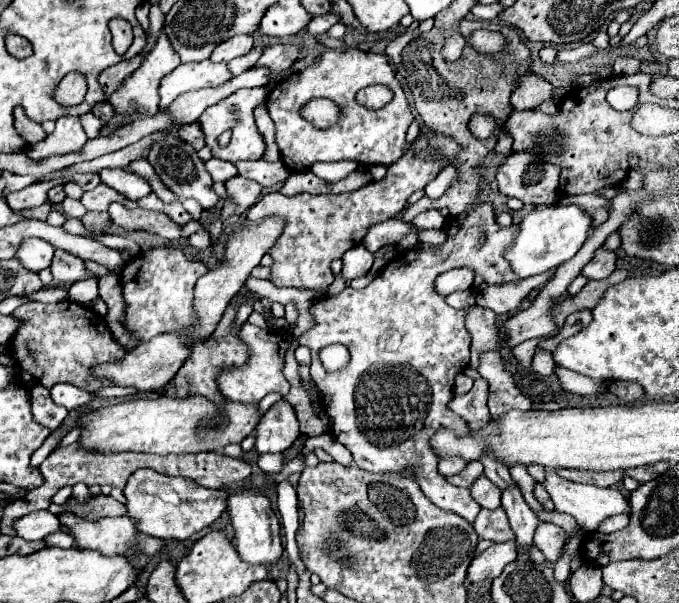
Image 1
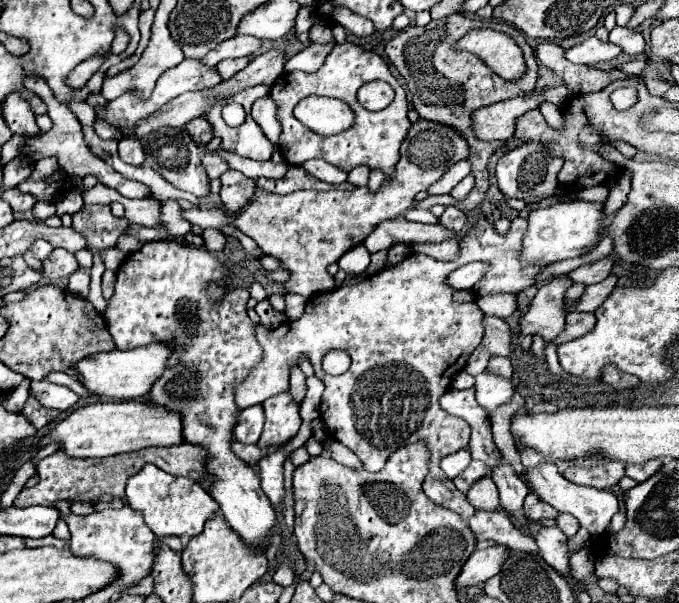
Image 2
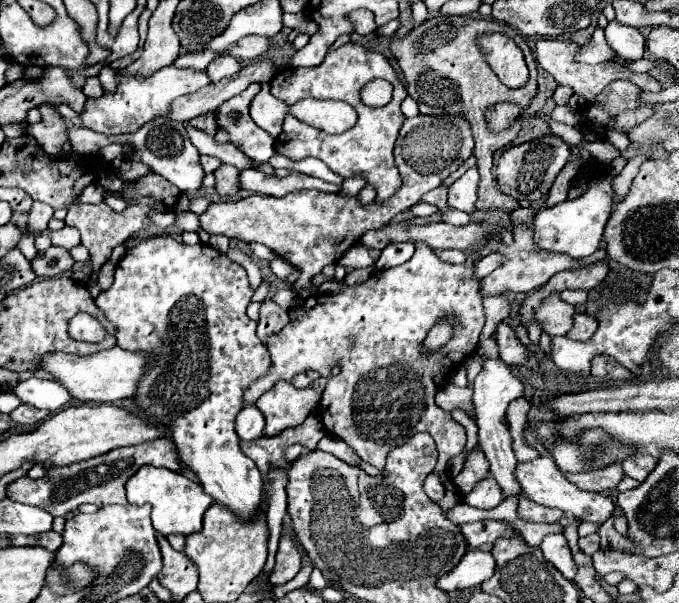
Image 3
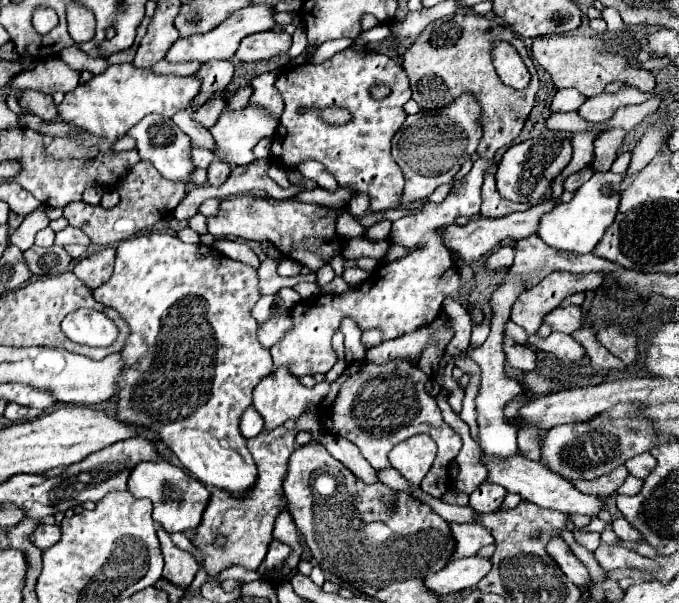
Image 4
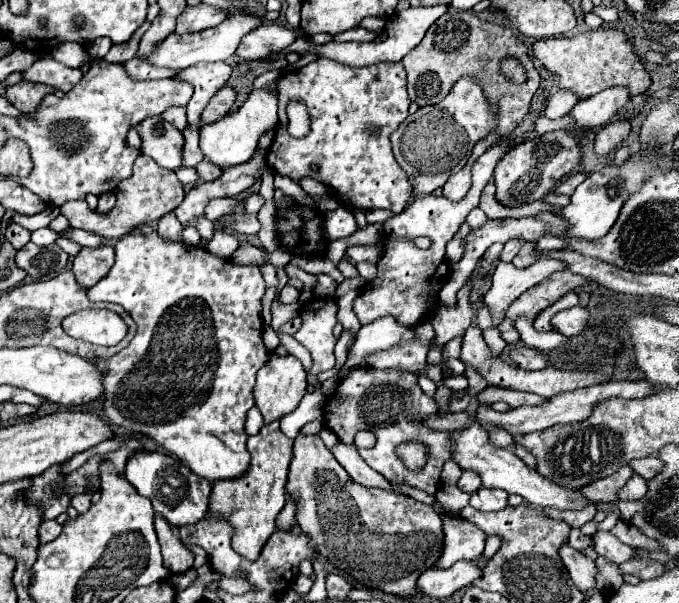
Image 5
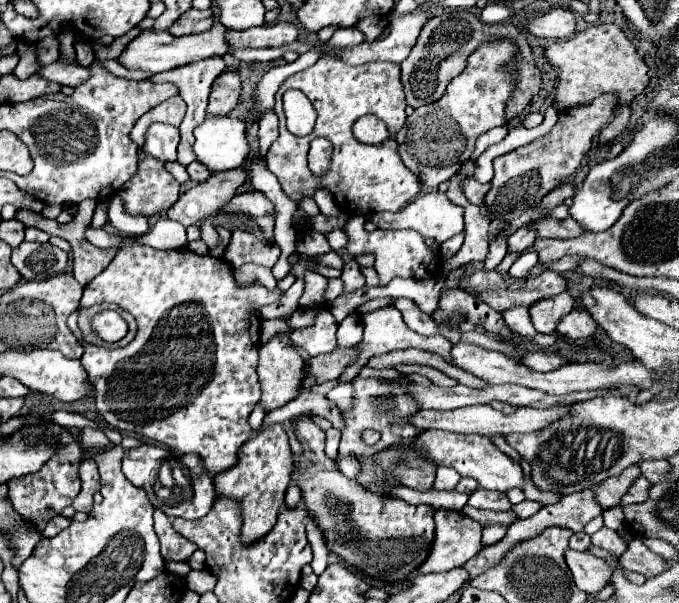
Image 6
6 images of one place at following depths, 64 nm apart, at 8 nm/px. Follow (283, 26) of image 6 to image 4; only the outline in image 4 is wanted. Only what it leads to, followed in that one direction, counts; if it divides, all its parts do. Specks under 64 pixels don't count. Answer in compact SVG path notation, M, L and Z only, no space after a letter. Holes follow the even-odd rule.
M282 30L260 32L244 38L236 50L236 58L242 62L258 62L272 58L274 54L288 52L292 45L292 36Z

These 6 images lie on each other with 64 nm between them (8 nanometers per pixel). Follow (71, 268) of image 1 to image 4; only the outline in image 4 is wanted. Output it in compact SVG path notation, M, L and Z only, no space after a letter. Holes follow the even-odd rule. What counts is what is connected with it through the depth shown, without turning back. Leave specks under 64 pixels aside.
M56 244L50 246L50 248L38 248L38 246L34 246L28 252L24 252L24 260L26 260L30 272L36 278L60 274L72 262L72 258L68 256L68 252L62 246L56 246Z

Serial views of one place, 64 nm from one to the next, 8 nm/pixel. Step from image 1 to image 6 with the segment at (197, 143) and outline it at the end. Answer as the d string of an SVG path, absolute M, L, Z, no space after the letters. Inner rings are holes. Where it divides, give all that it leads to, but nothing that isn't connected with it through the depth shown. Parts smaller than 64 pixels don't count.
M226 70L212 86L210 104L208 104L206 114L208 116L226 116L226 114L230 114L234 110L234 106L238 104L240 90L242 90L242 84L240 84L238 72Z

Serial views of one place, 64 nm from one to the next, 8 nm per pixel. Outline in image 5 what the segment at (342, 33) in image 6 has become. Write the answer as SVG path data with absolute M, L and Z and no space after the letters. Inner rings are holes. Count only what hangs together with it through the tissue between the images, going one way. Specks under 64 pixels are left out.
M356 28L356 30L348 30L348 32L344 32L344 34L340 34L340 36L336 36L334 40L338 40L338 42L372 42L372 40L376 40L378 38L378 34L376 32L372 32L372 30L366 30L366 28Z

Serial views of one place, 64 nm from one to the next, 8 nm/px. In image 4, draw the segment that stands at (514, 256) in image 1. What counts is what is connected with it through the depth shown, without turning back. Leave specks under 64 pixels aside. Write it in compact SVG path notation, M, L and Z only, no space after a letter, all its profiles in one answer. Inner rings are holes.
M594 172L594 176L578 188L578 192L570 202L554 206L554 210L550 210L540 218L536 234L556 250L590 254L616 216L620 196L622 196L622 182L624 182L624 174Z

